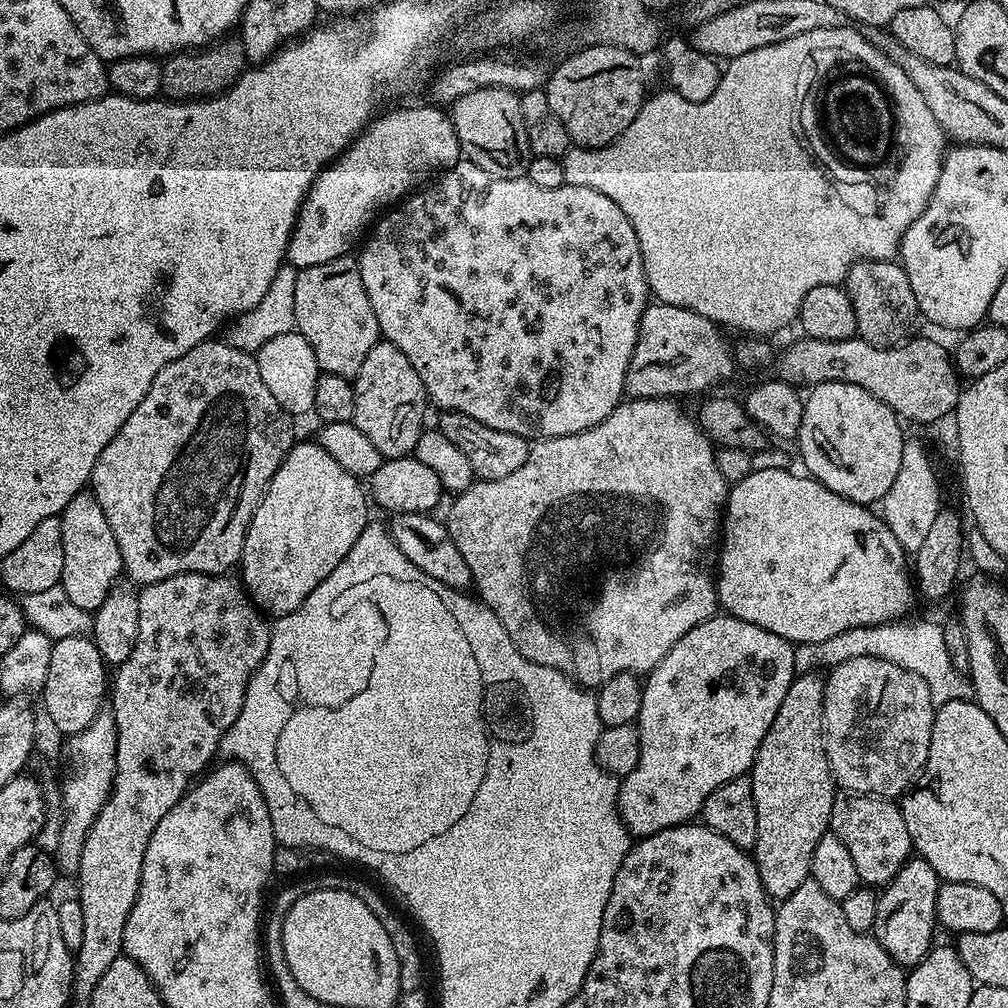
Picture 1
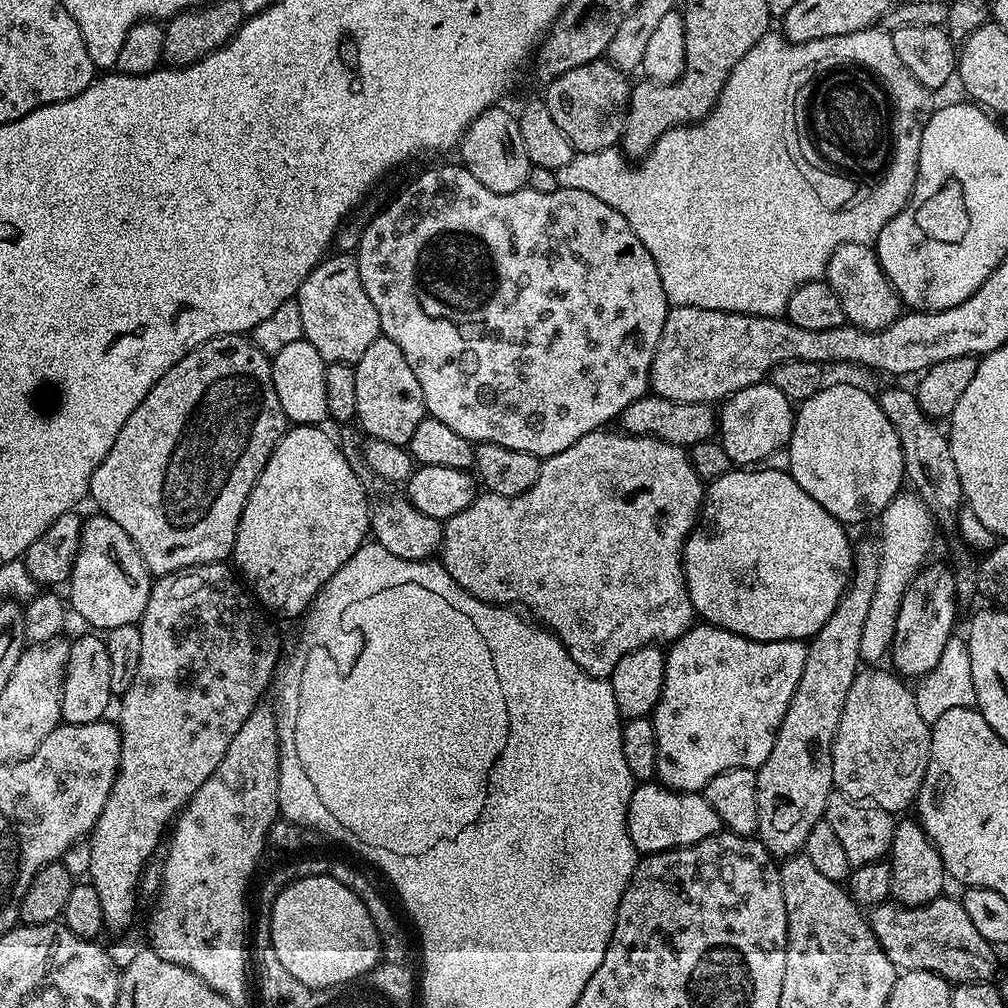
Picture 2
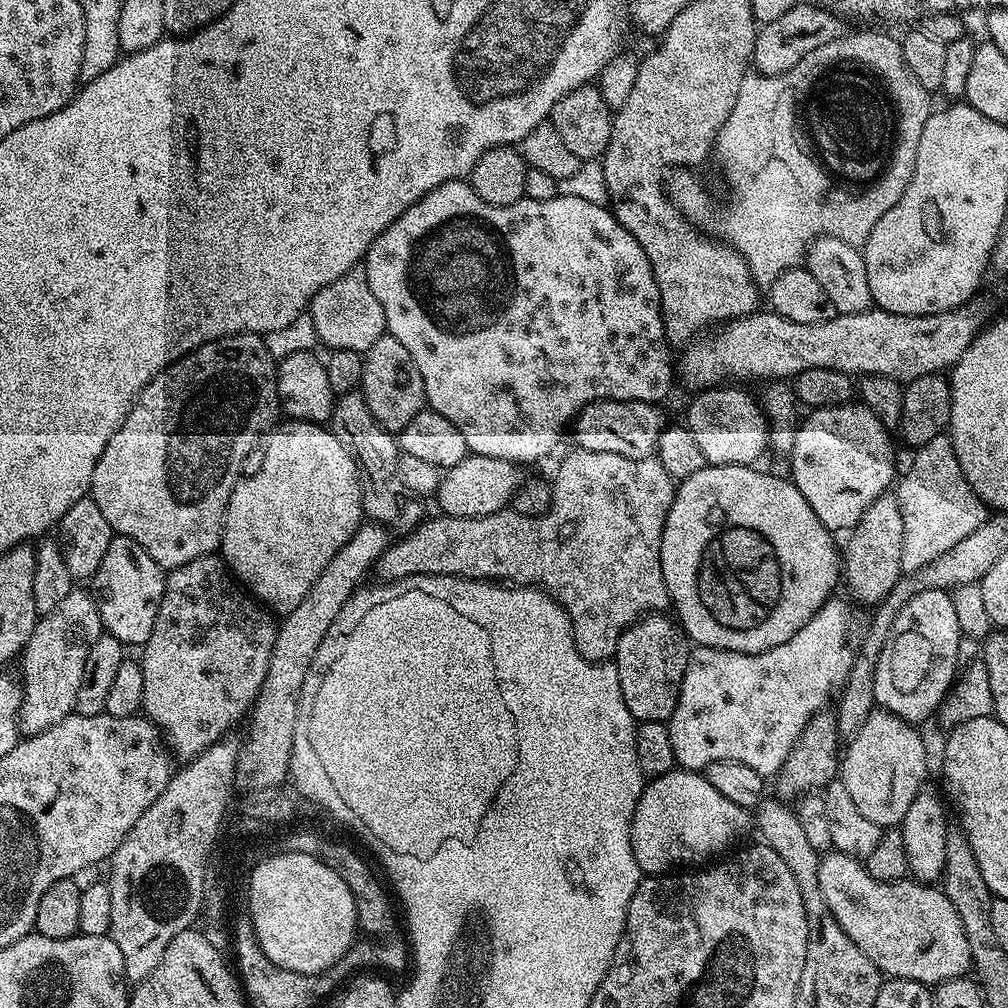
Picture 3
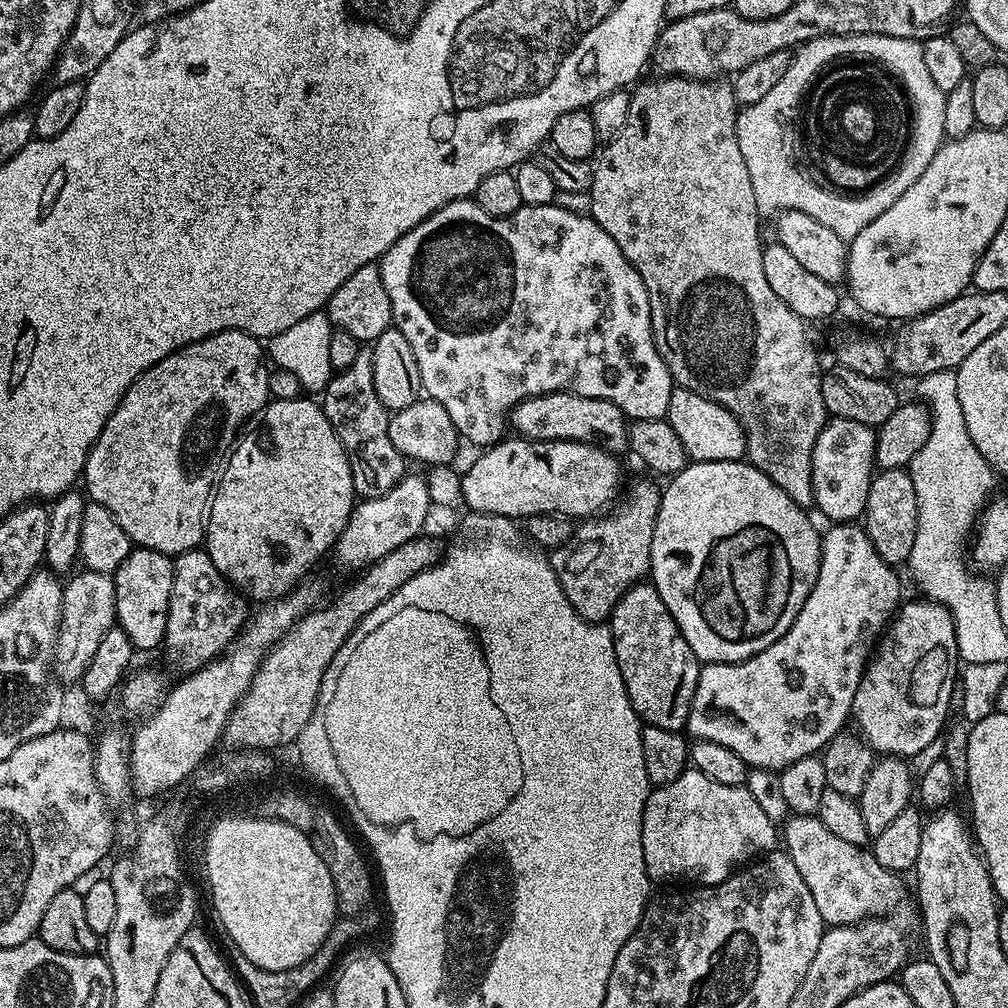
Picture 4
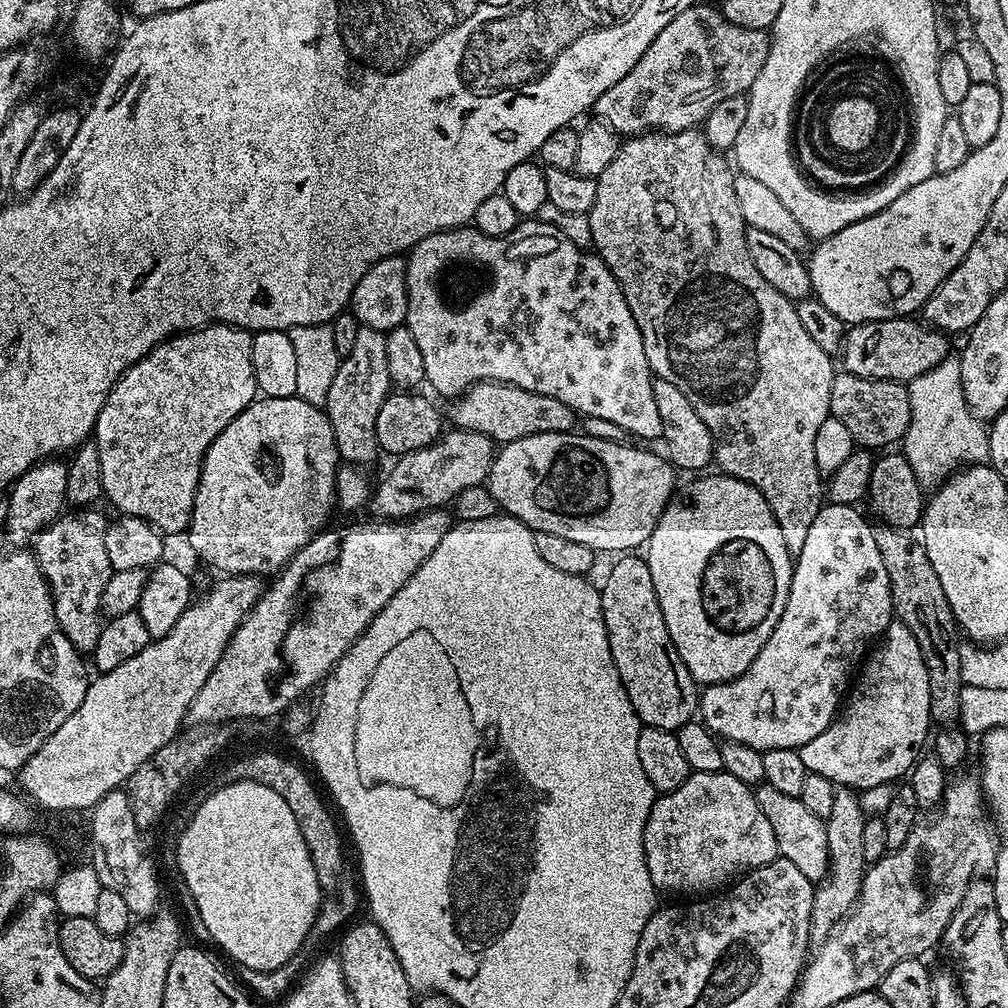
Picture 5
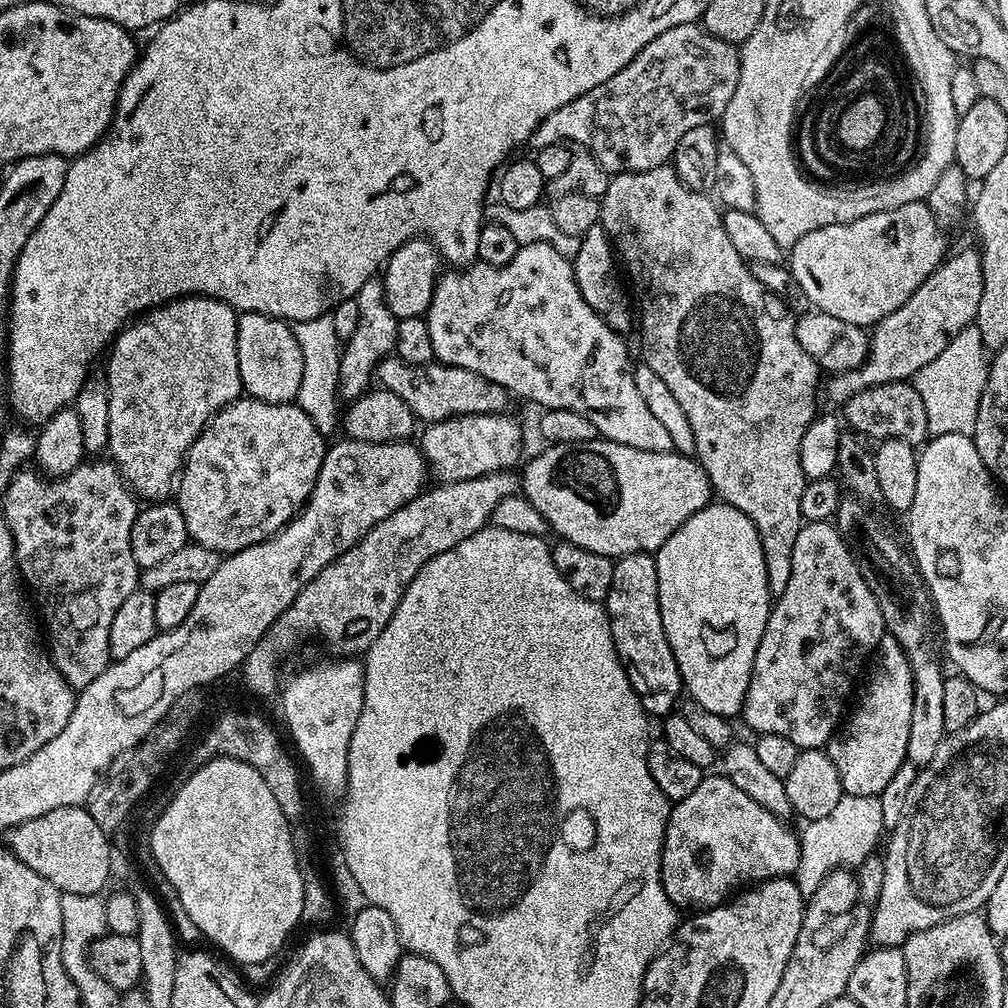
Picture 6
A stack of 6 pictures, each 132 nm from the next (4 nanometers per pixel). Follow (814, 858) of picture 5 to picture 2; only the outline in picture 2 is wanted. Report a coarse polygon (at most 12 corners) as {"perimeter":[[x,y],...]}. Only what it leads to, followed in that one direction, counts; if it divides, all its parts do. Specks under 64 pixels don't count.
{"perimeter":[[959,899],[871,909],[898,970],[953,985],[997,975],[997,949]]}

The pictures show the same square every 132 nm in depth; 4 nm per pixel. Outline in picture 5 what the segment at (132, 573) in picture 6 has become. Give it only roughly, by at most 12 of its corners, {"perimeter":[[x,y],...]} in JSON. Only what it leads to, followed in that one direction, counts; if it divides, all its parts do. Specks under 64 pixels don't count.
{"perimeter":[[65,511],[34,537],[54,614],[81,654],[113,574],[109,521]]}

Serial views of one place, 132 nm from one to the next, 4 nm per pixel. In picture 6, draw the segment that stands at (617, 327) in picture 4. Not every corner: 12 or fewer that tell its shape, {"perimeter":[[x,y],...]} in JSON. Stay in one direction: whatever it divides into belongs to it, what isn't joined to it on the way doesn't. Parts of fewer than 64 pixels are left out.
{"perimeter":[[545,241],[448,270],[434,357],[673,451],[625,337]]}

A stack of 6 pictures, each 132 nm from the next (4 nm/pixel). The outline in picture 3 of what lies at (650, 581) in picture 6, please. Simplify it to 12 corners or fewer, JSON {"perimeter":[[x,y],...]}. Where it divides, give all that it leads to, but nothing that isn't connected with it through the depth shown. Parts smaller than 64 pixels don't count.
{"perimeter":[[664,614],[618,638],[626,710],[641,724],[678,706],[690,641]]}

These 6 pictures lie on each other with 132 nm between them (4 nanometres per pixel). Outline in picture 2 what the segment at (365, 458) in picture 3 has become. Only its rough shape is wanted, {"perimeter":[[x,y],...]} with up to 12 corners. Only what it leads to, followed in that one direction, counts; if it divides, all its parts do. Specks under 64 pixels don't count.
{"perimeter":[[362,436],[340,449],[360,476],[375,543],[407,560],[432,560],[441,521],[422,514],[401,485],[366,470]]}

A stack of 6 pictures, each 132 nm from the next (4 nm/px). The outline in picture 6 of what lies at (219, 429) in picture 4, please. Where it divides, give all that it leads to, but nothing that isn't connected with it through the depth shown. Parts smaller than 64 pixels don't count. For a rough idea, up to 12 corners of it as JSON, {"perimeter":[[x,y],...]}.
{"perimeter":[[213,296],[112,341],[107,455],[173,495],[200,431],[241,399],[238,313]]}

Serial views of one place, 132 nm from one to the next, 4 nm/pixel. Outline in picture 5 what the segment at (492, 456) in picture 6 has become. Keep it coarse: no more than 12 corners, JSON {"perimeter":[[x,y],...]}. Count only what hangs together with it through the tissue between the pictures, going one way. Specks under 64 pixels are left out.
{"perimeter":[[445,431],[405,452],[371,493],[391,522],[487,481],[494,442]]}

